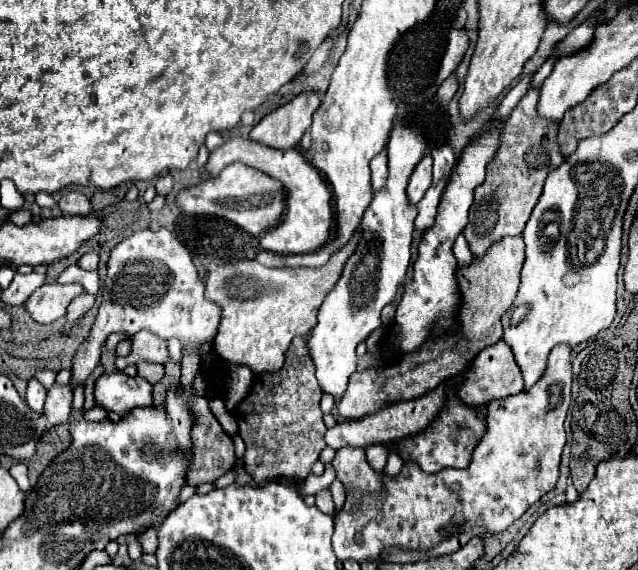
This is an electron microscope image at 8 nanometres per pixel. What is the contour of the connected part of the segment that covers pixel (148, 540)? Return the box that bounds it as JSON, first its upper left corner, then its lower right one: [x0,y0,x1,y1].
[138,528,158,554]

